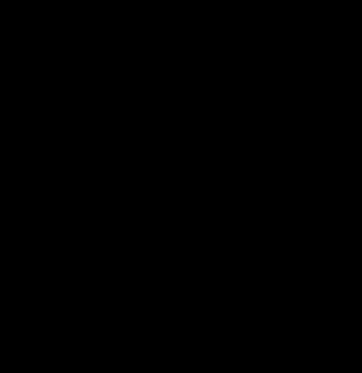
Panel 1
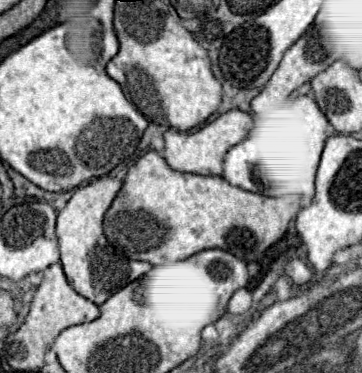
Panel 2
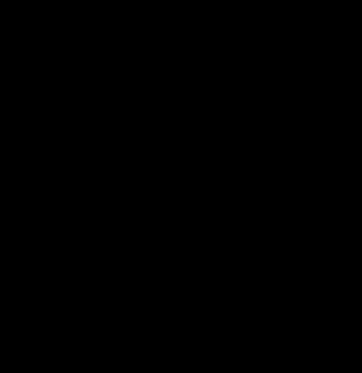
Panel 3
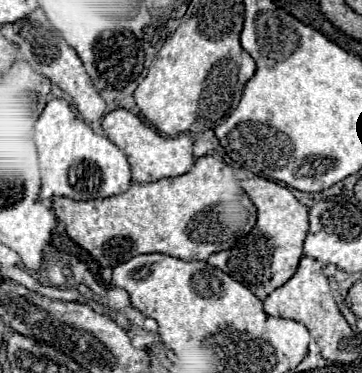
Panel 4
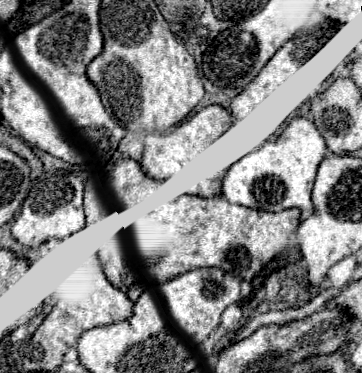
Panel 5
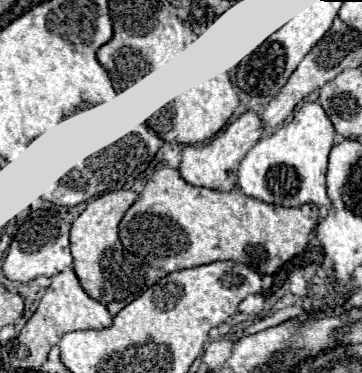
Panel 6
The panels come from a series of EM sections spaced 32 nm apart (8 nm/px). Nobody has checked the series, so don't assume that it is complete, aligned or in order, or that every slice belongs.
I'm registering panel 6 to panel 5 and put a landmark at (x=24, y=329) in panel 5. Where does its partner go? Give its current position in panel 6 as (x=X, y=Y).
(x=9, y=329)

